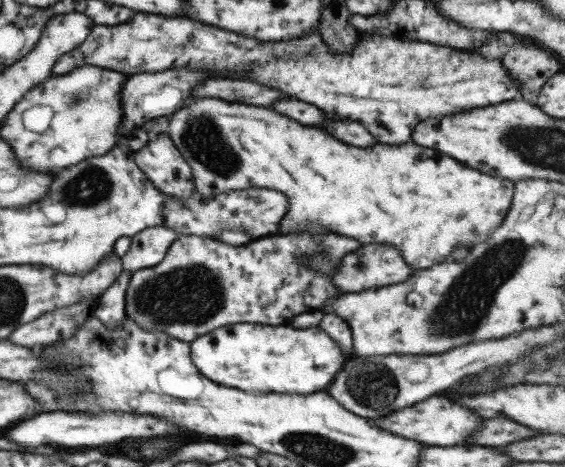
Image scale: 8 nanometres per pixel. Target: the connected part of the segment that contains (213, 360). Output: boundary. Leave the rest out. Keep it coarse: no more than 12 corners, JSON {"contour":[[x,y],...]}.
{"contour":[[237,323],[193,366],[245,392],[323,390],[347,356],[318,326]]}

